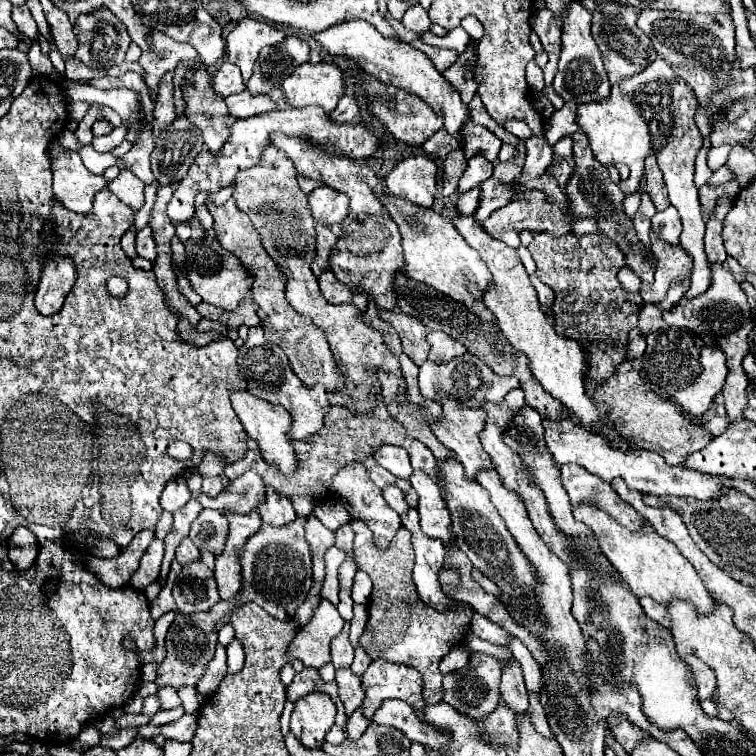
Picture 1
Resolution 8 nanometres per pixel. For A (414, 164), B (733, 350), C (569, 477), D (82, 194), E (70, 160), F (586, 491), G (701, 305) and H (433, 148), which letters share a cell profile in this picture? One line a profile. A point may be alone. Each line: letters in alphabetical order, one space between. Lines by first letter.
A
B G
C F
D E
H

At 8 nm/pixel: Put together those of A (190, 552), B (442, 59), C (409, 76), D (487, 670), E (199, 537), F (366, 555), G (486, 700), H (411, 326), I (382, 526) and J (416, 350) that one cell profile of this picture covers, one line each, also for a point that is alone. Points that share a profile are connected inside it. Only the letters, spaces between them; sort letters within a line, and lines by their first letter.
A
B
C
D G
E
F
H J
I

